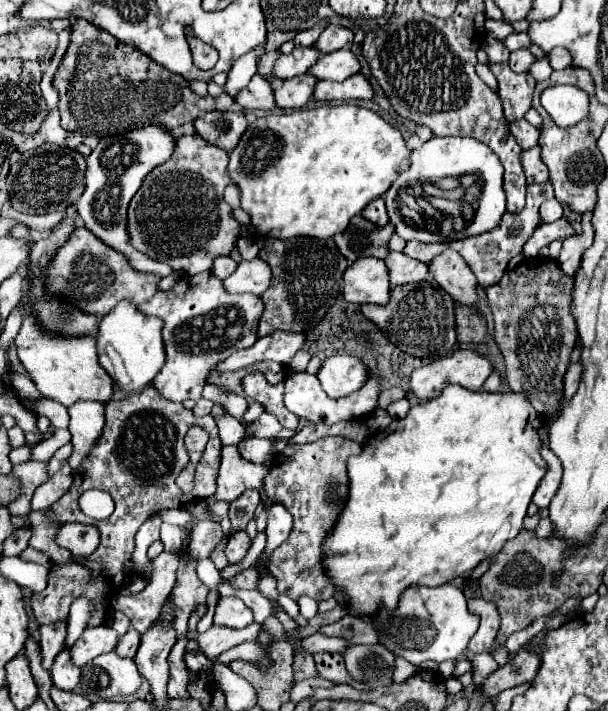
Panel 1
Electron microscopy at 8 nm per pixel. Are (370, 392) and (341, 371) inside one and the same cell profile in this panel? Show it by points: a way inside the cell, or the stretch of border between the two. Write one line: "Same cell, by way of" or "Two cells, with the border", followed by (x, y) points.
Two cells, with the border (317, 375), (322, 390), (330, 398), (338, 399), (349, 396), (364, 386), (368, 370)

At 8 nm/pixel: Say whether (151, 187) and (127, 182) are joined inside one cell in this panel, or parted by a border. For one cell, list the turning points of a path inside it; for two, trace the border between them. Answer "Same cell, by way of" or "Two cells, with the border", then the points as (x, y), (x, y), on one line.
Two cells, with the border (127, 210), (134, 194), (142, 186), (144, 178), (147, 178), (147, 175), (156, 169), (156, 166), (164, 163)

